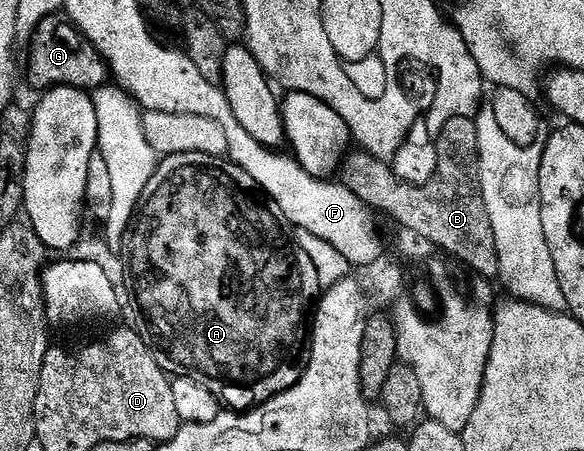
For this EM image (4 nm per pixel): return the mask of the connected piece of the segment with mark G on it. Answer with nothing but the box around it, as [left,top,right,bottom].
[26,18,109,90]

